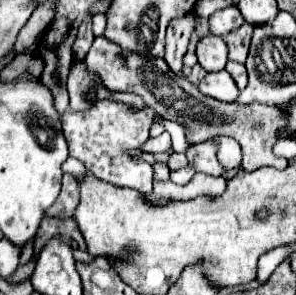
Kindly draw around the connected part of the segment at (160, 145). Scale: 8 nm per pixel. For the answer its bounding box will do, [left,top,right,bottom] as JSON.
[140,131,170,153]

